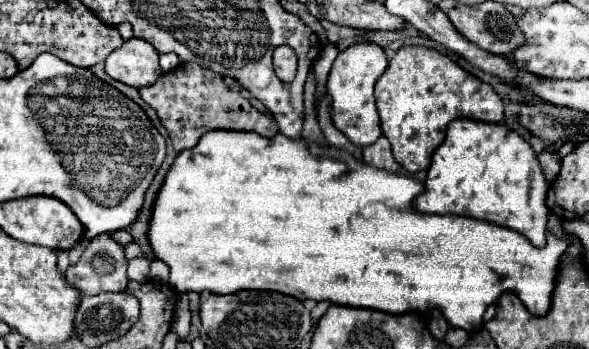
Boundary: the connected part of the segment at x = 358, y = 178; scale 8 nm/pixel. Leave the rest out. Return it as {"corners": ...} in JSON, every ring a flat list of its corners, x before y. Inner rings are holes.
{"corners":[[211,130,203,134,195,148,189,148,181,152,175,162,171,164,163,186,157,192,151,220,149,220,149,246,153,250,153,256,169,266,169,284,177,292,215,292,215,294,233,294,239,290,271,290,281,294,297,296,299,300,329,300,333,304,345,304,345,306,357,306,357,308,377,308,381,312,389,314,401,314,401,312,413,312,413,310,427,310,431,306,441,308,445,320,451,326,463,328,467,332,481,328,483,324,483,312,489,304,493,304,503,292,513,290,523,304,533,314,545,314,551,304,551,292,555,284,557,264,559,256,567,248,567,240,555,238,553,234,547,236,545,248,535,248,525,236,509,230,499,228,489,222,481,222,475,218,463,218,463,216,435,216,435,214,419,214,413,210,413,200,423,192,423,184,405,178,393,172,379,172,377,168,369,168,367,164,355,160,349,152,337,150,333,146,321,148,317,144,311,144,307,140,291,140,283,136,281,132,275,138,263,138,253,132,235,132,235,130]]}

